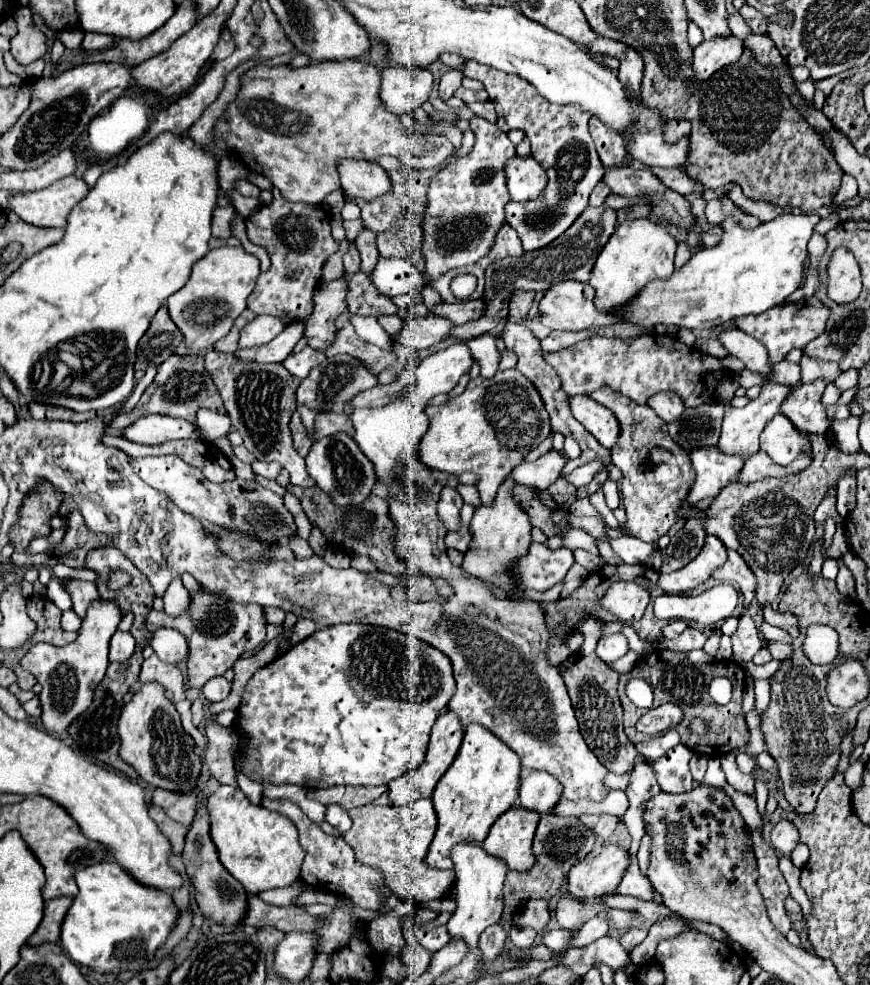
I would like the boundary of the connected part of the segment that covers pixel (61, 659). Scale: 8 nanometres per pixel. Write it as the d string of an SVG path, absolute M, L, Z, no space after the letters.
M98 601L86 613L82 621L80 635L74 643L64 647L54 647L50 643L36 643L20 659L22 667L28 669L38 683L42 685L40 703L42 703L42 723L48 733L64 733L92 705L92 695L100 681L104 679L108 667L108 643L116 633L122 615L114 601Z

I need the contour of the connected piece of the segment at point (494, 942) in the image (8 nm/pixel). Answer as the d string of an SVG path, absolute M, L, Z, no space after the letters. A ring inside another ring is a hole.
M502 925L488 927L480 937L480 949L484 953L484 959L494 959L504 949L504 929Z

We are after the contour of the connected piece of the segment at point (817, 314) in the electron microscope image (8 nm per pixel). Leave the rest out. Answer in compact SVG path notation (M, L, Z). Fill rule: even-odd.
M810 297L810 299L802 299L798 303L788 303L788 305L782 305L782 307L772 307L768 311L760 313L760 315L738 317L734 321L739 329L766 345L769 355L768 360L772 365L775 365L784 359L784 355L790 349L794 349L794 347L804 349L812 339L816 339L824 331L824 325L828 321L828 311L830 309L826 305L822 305L816 297Z

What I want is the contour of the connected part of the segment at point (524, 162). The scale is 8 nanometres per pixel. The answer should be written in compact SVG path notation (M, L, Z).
M512 157L508 163L504 163L504 173L508 179L508 191L514 201L526 201L534 199L544 191L546 185L546 173L532 157Z

